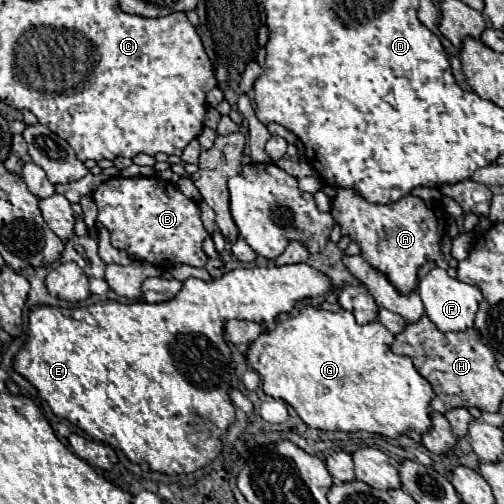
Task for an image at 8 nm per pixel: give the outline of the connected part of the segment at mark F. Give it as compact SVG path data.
M433 268L431 272L427 272L427 276L421 278L421 282L419 282L419 296L421 296L423 304L425 304L425 314L443 332L471 328L475 312L479 308L479 302L483 300L479 288L475 288L471 284L463 284L463 282L451 278L447 274L447 270L443 270L443 268Z

